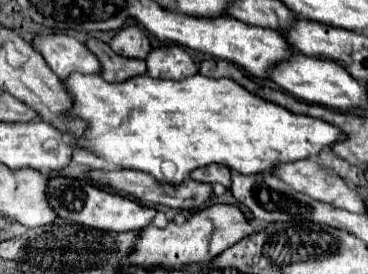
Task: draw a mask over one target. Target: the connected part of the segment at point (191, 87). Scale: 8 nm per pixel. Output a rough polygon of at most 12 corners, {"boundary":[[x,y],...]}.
{"boundary":[[75,72],[79,142],[179,184],[319,156],[333,124],[195,74]]}

